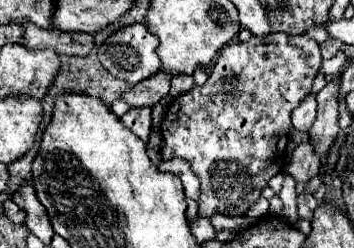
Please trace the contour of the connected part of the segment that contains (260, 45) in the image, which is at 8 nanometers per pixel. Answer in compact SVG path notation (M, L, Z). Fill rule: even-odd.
M270 33L252 37L248 43L228 43L218 55L214 69L210 69L208 81L202 87L194 85L188 93L170 103L160 125L164 137L160 155L162 159L180 157L190 163L192 171L200 179L198 213L202 217L210 217L214 213L244 215L256 203L270 177L284 169L286 147L290 141L288 135L292 129L290 113L312 89L320 63L320 47L308 35Z

